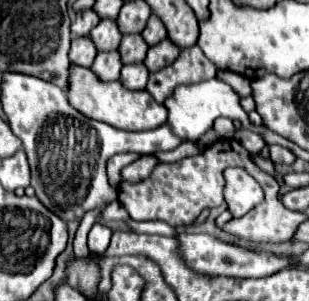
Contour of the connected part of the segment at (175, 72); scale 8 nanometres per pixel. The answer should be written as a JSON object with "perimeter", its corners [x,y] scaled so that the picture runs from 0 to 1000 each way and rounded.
{"perimeter":[[[641,150],[589,163],[583,189],[544,223],[485,243],[472,296],[505,336],[531,336],[557,302],[589,276],[641,276],[660,262],[699,256],[693,209],[673,209],[673,189],[647,169]]]}

